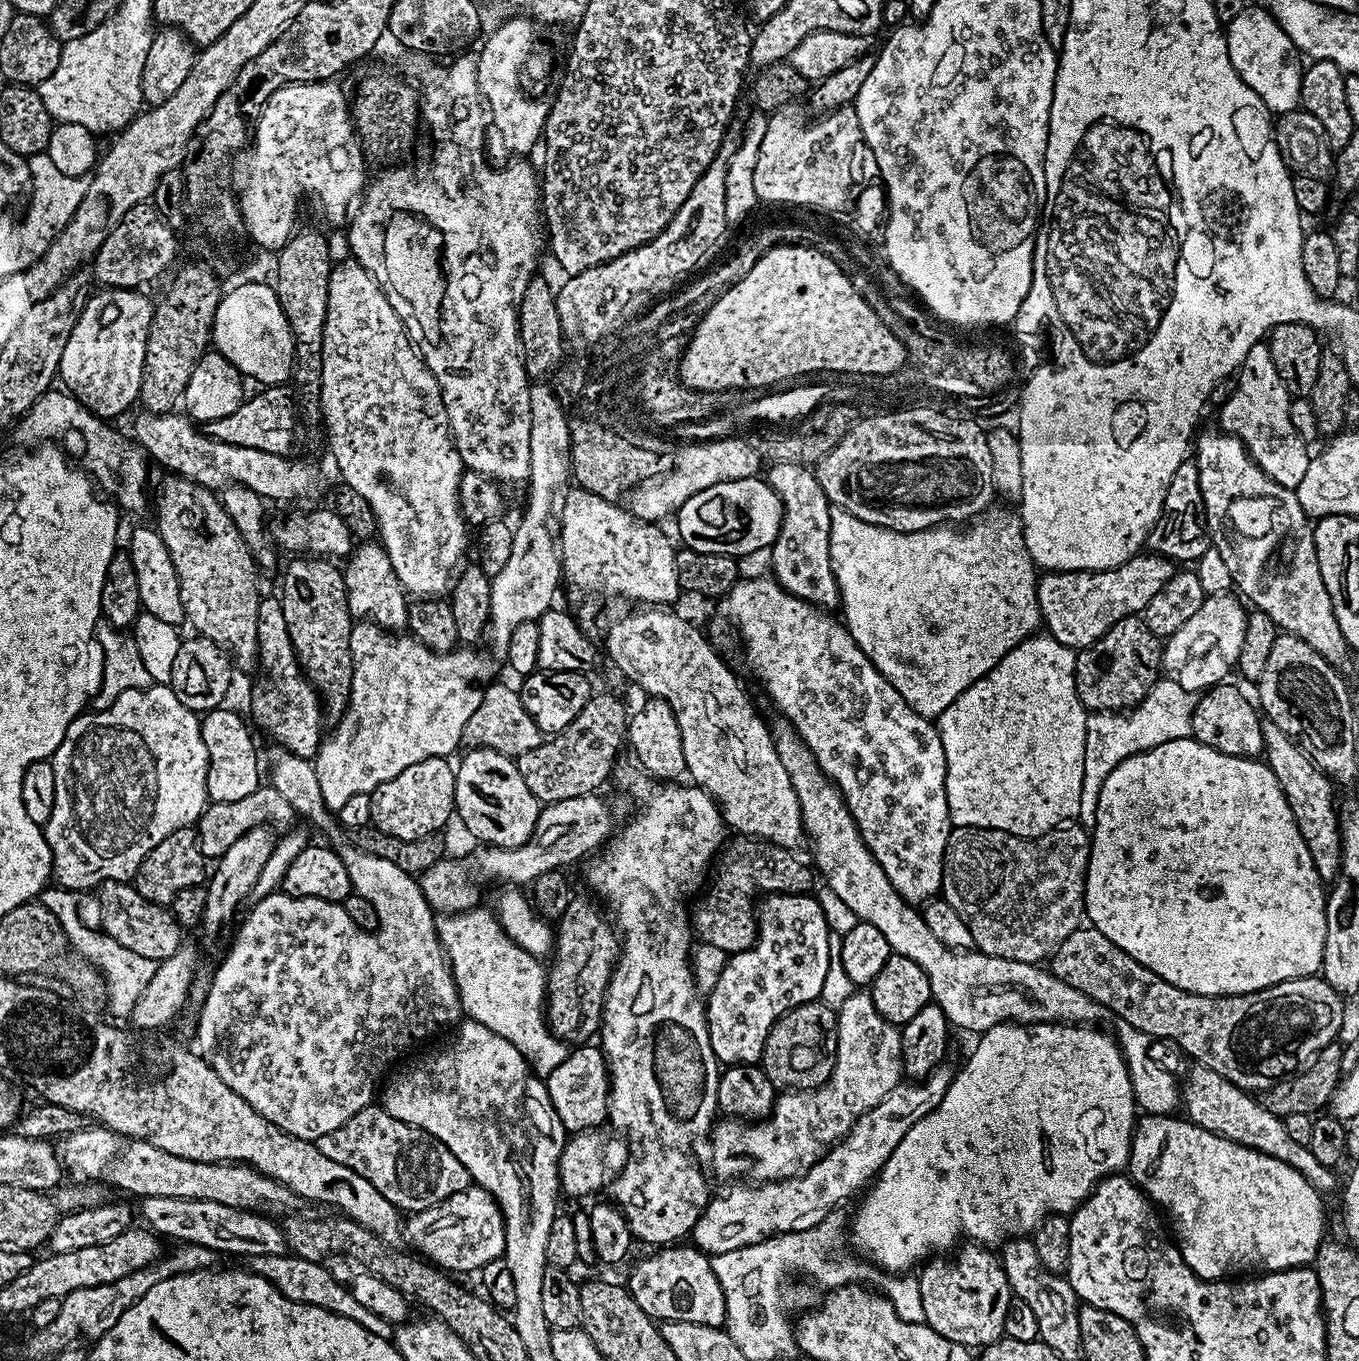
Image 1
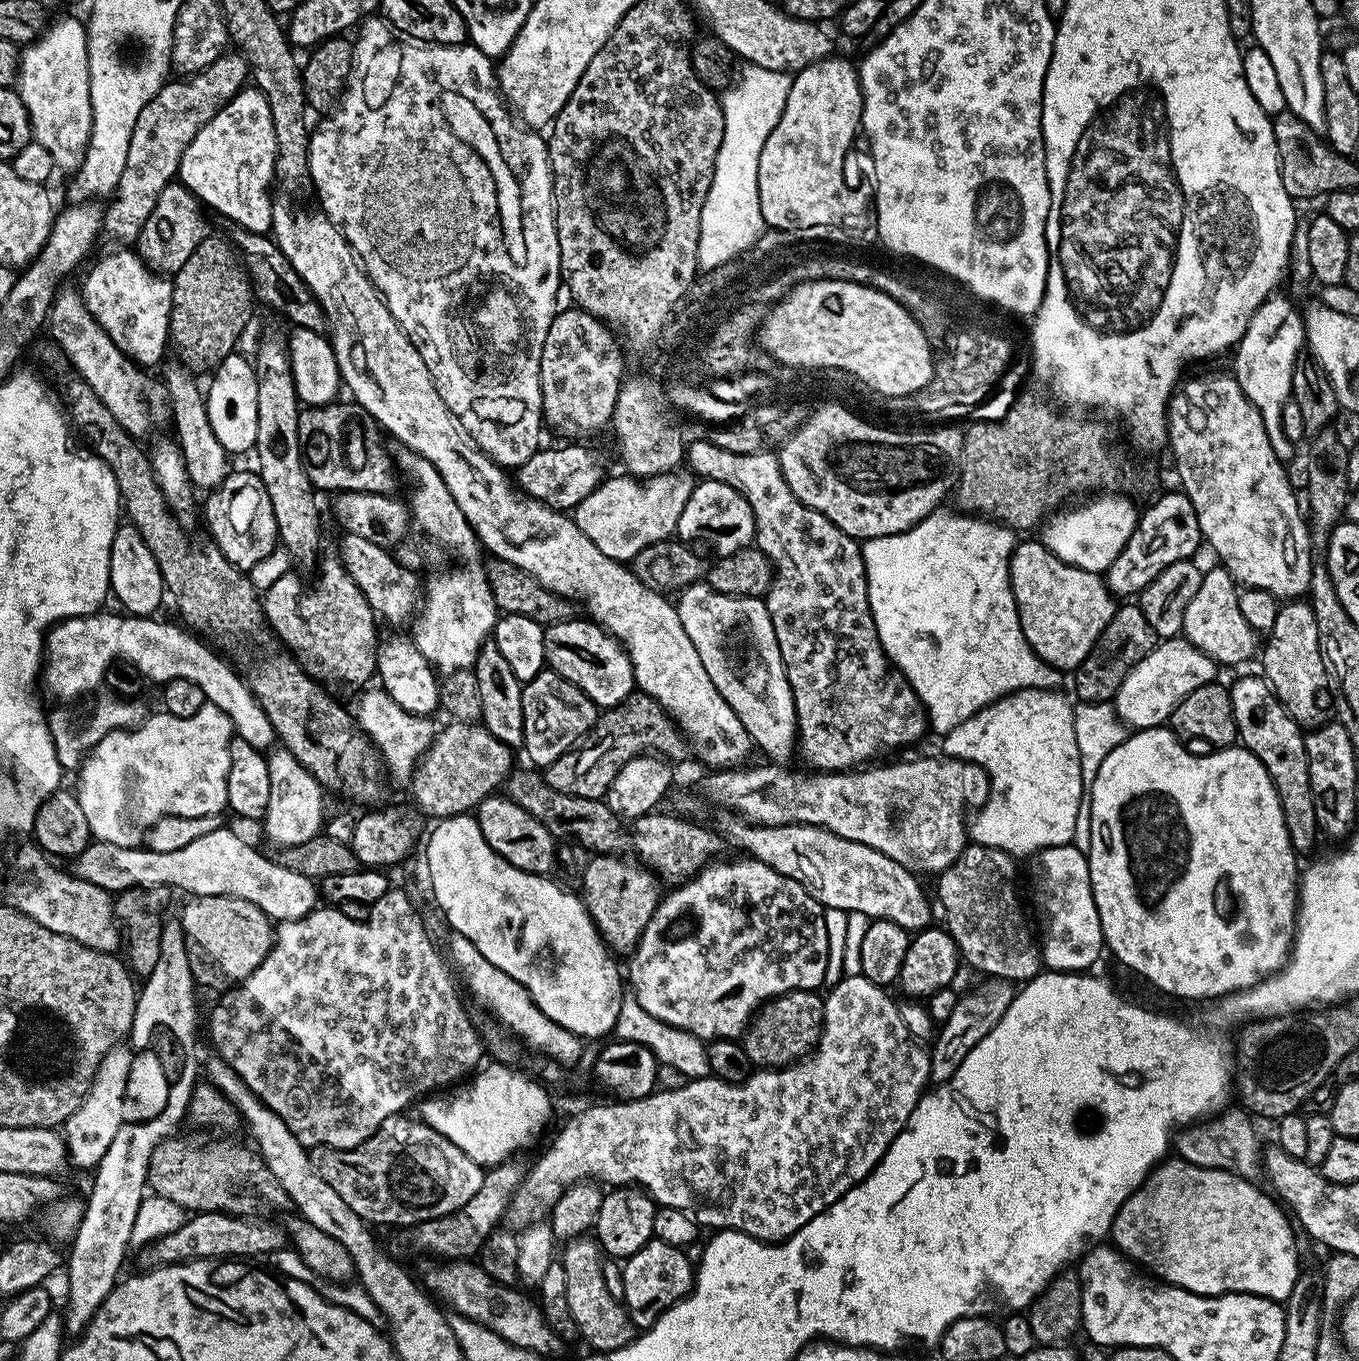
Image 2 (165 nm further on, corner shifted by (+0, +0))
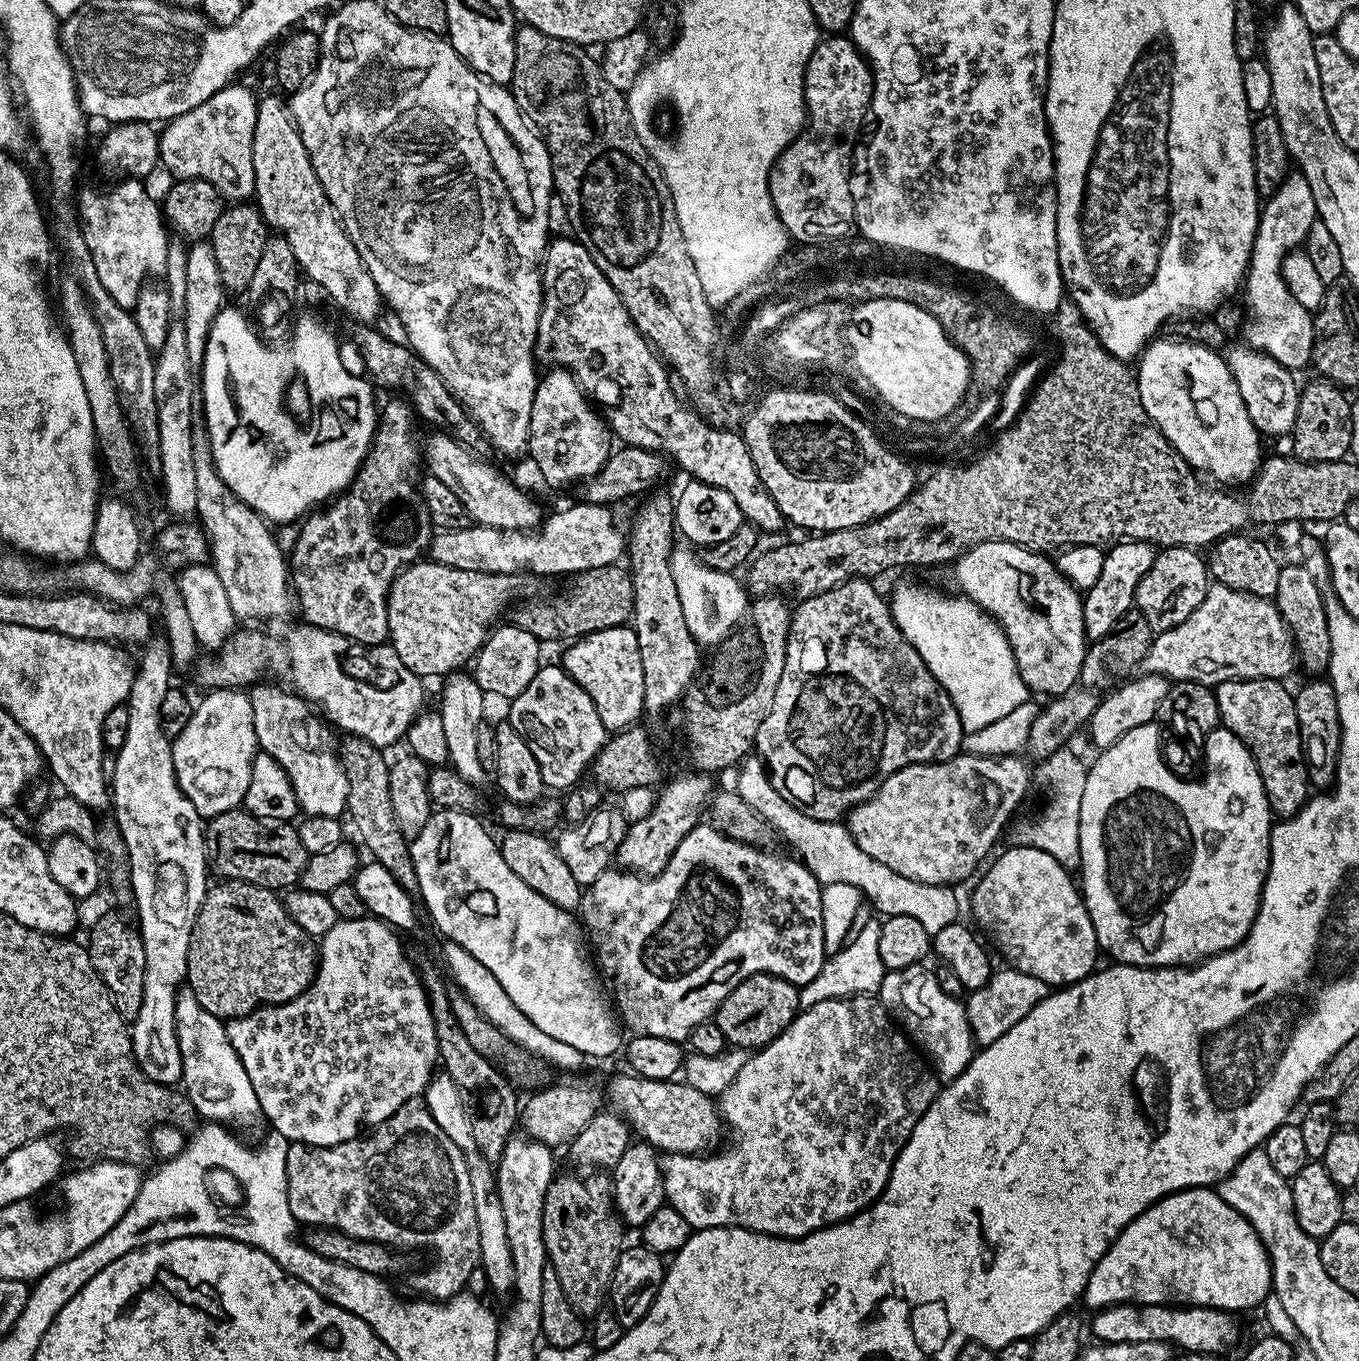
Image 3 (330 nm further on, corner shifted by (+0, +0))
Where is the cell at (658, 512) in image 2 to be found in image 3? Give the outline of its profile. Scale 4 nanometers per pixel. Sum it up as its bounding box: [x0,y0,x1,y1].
[429,502,626,576]

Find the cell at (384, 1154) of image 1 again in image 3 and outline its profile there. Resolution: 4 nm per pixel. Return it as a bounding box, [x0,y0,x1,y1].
[286,1098,480,1302]

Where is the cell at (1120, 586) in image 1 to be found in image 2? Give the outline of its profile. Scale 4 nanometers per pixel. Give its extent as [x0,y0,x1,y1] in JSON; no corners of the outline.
[1010,539,1118,670]

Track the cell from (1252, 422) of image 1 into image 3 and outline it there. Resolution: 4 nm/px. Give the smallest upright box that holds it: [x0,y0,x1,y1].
[1243,174,1317,370]

